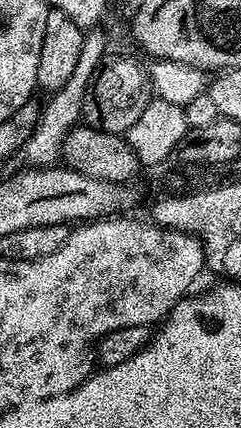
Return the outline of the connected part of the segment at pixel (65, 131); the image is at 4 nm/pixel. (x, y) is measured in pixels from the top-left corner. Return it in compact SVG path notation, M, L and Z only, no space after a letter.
M97 25L85 30L84 47L80 47L80 60L76 62L76 71L72 71L72 75L68 79L68 83L64 83L64 87L60 87L52 94L46 107L44 105L41 108L38 126L34 128L34 134L29 137L20 150L20 157L26 160L27 166L53 166L61 158L64 139L68 136L70 130L83 120L84 95L88 91L91 79L94 78L95 73L107 56L106 33L102 28L103 26Z

